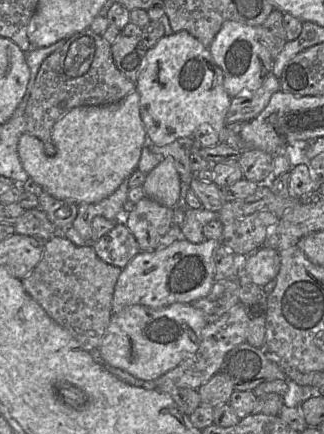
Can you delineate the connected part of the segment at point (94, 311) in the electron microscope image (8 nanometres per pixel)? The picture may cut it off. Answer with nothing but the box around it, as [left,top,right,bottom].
[21,233,121,352]

